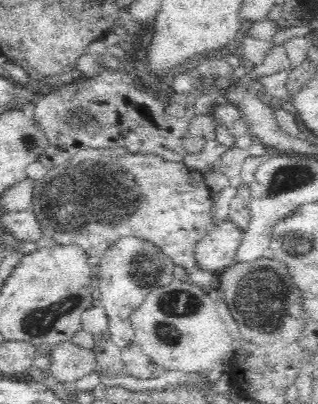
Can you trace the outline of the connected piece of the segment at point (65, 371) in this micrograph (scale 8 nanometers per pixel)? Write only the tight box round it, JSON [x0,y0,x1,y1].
[48,341,97,385]

